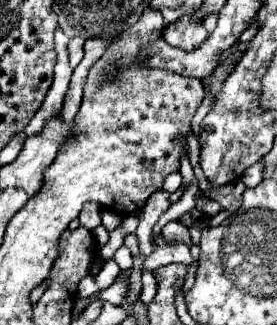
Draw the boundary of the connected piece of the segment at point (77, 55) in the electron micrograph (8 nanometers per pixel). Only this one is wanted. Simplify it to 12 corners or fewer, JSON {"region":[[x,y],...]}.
{"region":[[70,39],[70,65],[76,67],[84,57],[84,39]]}

